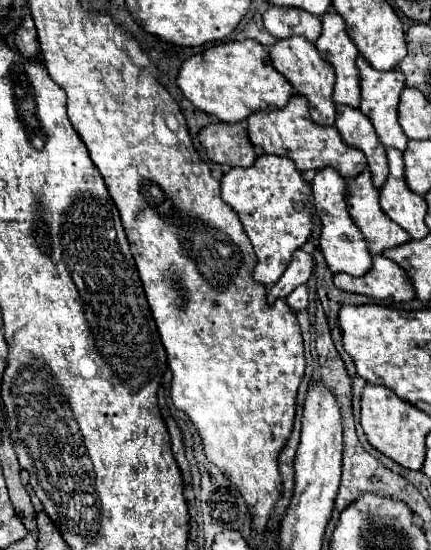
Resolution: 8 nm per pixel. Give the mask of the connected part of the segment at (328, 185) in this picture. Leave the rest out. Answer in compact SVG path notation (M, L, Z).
M330 167L320 169L312 181L312 195L314 195L314 203L316 203L316 213L322 219L320 249L322 249L324 259L326 259L332 273L350 273L354 277L360 277L372 269L372 253L368 251L368 243L366 243L364 235L354 225L354 221L348 213L346 189L348 189L348 181L344 177L340 177L340 173Z

